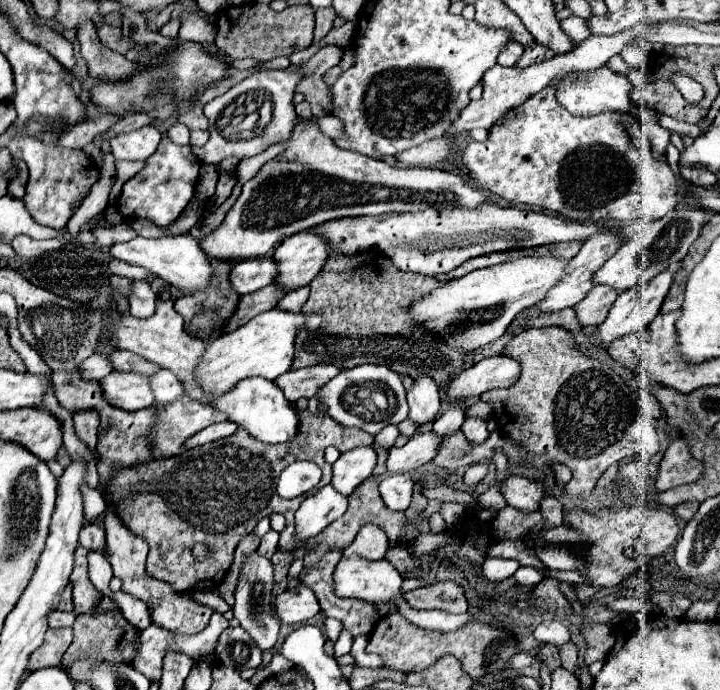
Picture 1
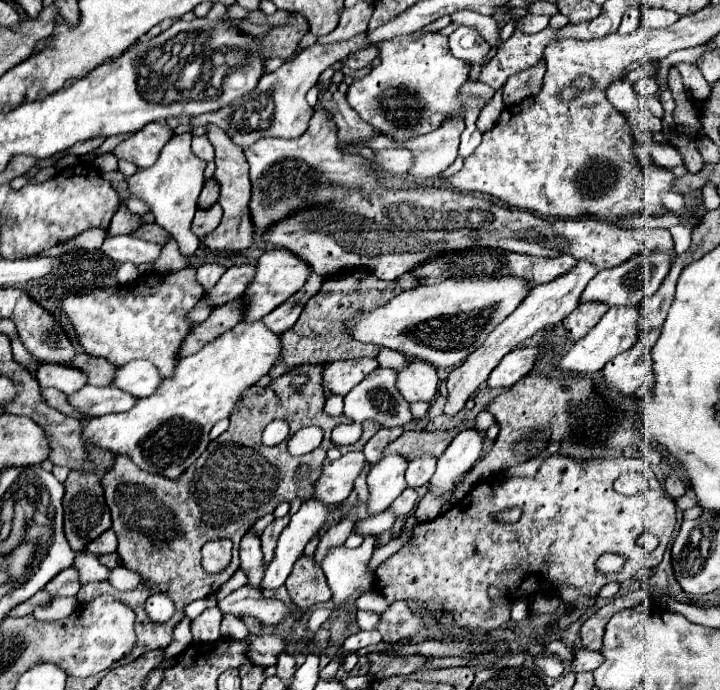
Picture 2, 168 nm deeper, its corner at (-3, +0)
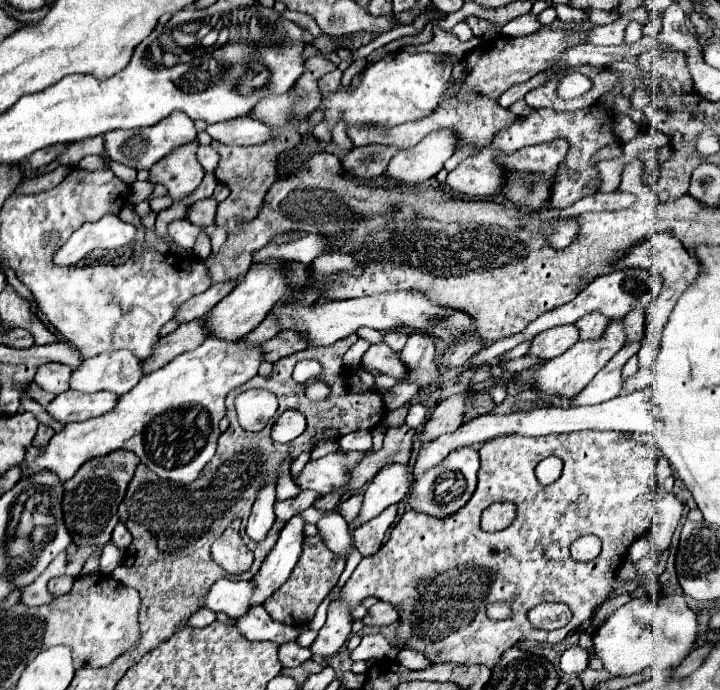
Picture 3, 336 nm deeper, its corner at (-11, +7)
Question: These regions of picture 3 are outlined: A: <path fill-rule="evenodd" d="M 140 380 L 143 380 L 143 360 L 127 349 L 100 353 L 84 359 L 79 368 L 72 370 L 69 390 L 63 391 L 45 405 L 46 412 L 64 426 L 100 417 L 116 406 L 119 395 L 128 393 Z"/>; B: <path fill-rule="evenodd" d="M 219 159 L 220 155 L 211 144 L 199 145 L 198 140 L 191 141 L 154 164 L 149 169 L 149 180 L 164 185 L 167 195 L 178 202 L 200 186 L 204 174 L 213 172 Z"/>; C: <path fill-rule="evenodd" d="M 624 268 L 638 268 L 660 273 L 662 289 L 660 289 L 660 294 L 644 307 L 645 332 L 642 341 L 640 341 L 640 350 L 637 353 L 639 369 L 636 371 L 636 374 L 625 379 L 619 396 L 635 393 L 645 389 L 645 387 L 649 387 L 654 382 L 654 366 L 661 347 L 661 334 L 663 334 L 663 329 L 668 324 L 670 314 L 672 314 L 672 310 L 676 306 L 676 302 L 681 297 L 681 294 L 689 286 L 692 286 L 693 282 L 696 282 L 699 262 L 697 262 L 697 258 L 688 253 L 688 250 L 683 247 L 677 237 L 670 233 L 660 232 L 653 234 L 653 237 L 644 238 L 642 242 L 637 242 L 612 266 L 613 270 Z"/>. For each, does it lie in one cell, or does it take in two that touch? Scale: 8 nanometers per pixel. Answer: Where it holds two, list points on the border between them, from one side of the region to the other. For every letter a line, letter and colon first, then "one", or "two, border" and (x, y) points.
A: two, border (69, 390), (79, 392), (110, 390), (118, 396)
B: two, border (199, 145), (196, 149), (195, 157), (205, 172)
C: one

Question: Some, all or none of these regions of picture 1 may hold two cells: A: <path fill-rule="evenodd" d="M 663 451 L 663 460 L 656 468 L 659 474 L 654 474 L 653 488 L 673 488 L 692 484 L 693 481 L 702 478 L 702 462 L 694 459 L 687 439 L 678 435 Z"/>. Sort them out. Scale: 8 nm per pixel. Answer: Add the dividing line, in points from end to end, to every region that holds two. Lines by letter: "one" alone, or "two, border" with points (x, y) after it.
A: one

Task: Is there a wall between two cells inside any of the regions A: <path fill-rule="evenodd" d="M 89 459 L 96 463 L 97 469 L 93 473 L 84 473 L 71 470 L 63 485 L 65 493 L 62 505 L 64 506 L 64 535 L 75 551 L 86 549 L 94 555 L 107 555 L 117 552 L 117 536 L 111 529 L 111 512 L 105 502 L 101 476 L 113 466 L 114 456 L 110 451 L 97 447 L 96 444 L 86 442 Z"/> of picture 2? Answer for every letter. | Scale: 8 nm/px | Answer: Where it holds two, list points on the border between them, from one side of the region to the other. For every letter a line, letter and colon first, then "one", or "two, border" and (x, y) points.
A: two, border (110, 529), (100, 533), (85, 548)

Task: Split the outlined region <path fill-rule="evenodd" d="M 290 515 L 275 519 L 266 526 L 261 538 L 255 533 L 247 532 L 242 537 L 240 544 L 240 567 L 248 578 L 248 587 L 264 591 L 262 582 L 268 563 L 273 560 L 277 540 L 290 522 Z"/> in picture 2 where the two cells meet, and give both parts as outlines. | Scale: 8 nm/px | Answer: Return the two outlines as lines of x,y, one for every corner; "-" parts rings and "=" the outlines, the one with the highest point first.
290,515
275,519
269,526
266,526
261,536
261,546
264,555
265,565
273,560
274,550
276,549
277,540
284,530
284,527
290,522
=
247,532
240,544
240,567
248,578
248,587
264,591
262,582
267,565
264,562
261,539
255,533

